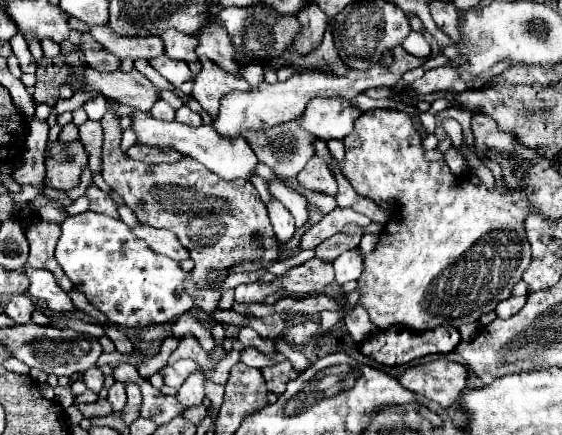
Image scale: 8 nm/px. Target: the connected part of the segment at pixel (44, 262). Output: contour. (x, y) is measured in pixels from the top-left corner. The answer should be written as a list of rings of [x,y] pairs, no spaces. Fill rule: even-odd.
[[[30,215],[26,219],[26,239],[30,243],[30,255],[24,267],[48,269],[64,291],[72,291],[72,281],[66,277],[66,273],[62,271],[62,267],[54,257],[54,247],[58,237],[60,237],[60,225]]]

